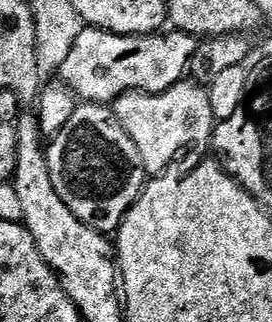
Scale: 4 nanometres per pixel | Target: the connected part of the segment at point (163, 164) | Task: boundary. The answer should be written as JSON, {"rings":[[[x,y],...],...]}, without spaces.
{"rings":[[[194,80],[178,82],[164,94],[122,94],[114,102],[113,109],[117,120],[121,120],[121,128],[125,128],[129,136],[133,136],[133,144],[137,144],[137,152],[141,152],[141,160],[151,176],[170,171],[167,169],[170,168],[171,161],[182,150],[199,146],[202,142],[210,143],[217,125],[213,108],[209,104],[207,87]]]}

